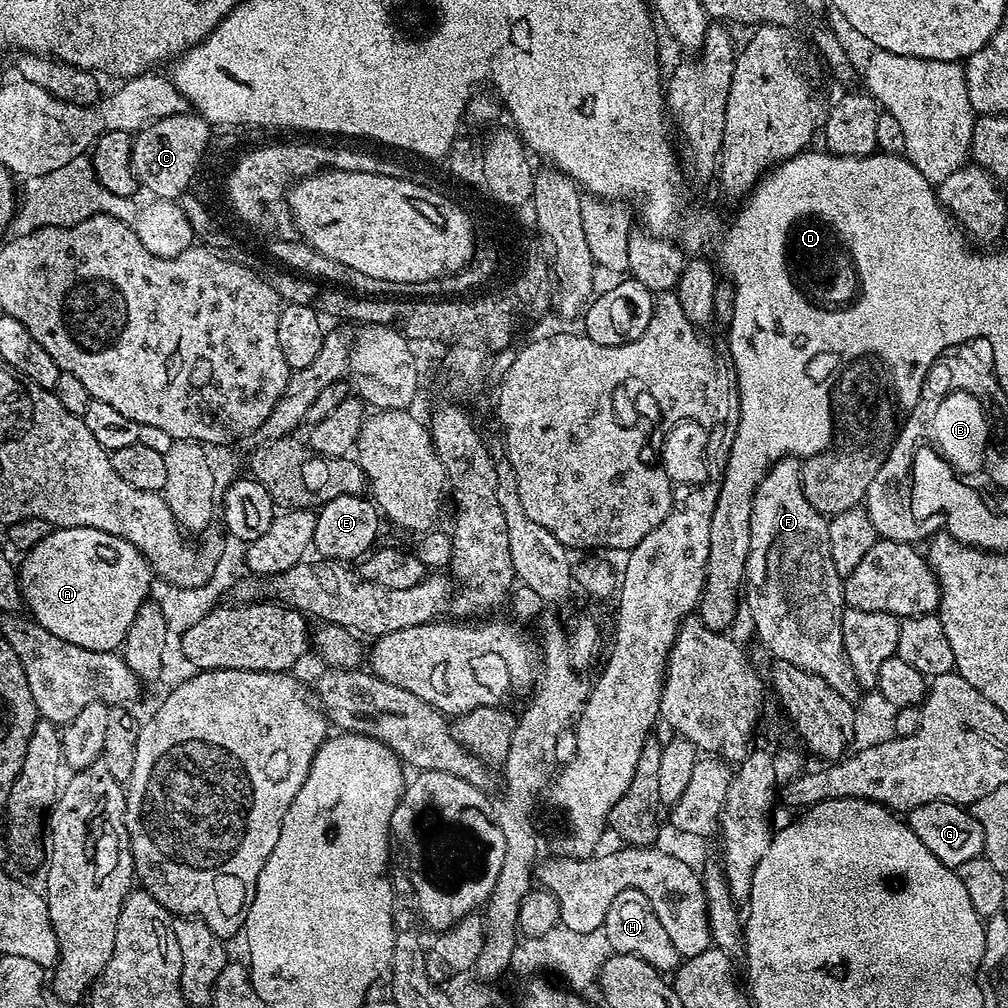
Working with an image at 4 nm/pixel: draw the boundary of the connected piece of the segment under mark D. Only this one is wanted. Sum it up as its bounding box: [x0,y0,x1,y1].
[784,212,860,312]

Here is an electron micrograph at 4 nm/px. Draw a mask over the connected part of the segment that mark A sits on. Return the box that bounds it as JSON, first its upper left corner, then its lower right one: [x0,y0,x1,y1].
[18,527,154,652]

